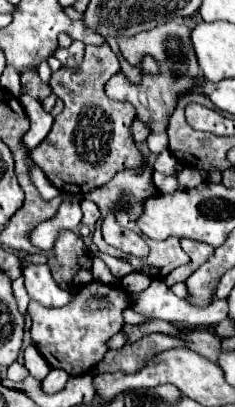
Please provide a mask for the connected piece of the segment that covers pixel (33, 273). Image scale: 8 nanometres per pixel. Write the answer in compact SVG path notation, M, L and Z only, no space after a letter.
M26 265L24 267L26 291L30 301L38 301L44 307L64 307L72 301L78 287L62 289L50 275L48 265Z

